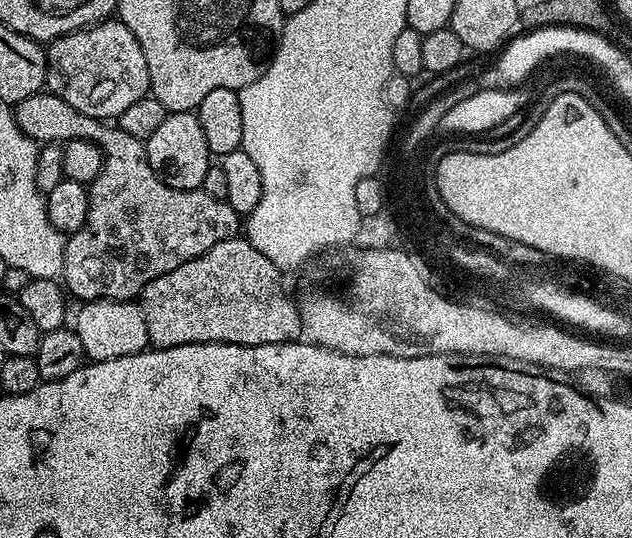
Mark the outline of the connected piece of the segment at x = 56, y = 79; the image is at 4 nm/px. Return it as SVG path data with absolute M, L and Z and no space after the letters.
M110 18L102 20L100 24L81 28L77 32L68 32L67 35L52 41L45 53L45 82L48 91L63 98L67 106L75 106L79 114L87 114L102 122L113 122L123 114L123 110L127 110L127 106L139 102L139 98L149 92L147 58L143 58L143 50L135 34L131 34L131 30L127 30L127 26L122 24L120 19Z

